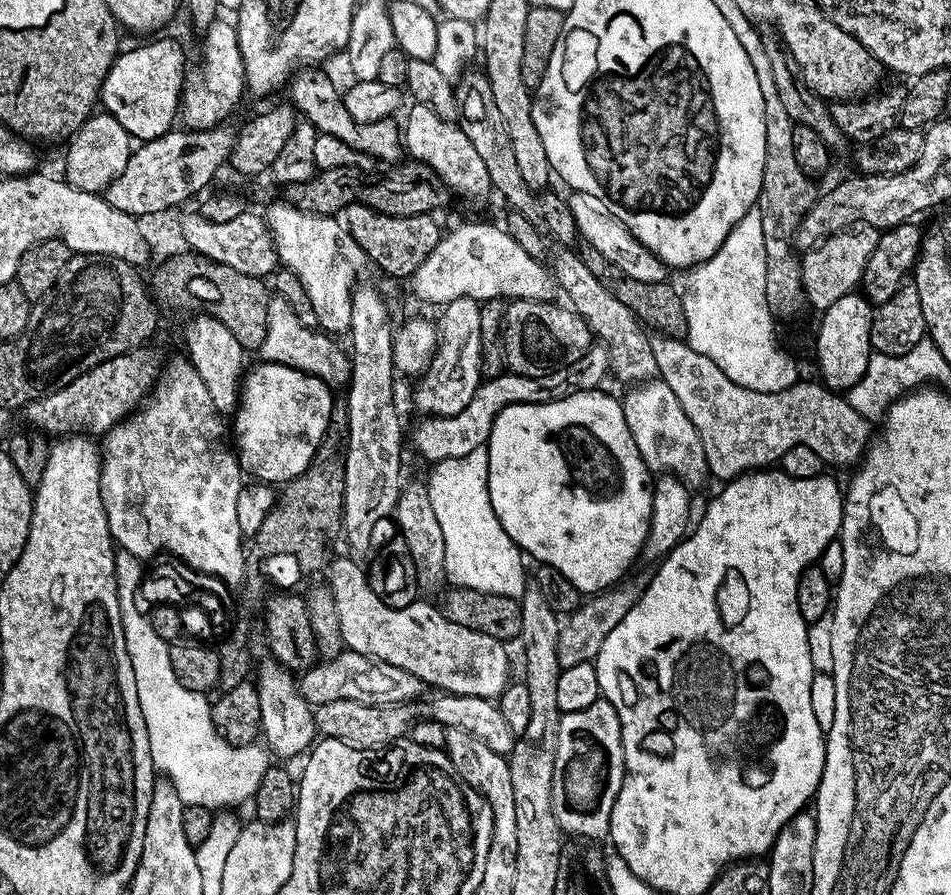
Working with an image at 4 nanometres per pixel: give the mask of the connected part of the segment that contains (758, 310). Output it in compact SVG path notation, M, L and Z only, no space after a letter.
M753 206L747 214L738 221L730 230L730 234L726 234L726 238L722 242L722 246L716 251L709 260L696 265L691 269L688 280L688 296L683 297L684 309L686 310L686 318L688 319L688 334L686 342L696 352L704 353L706 358L710 358L714 362L714 366L718 366L722 370L722 374L726 374L730 378L730 382L738 382L744 385L746 390L761 390L762 382L760 382L760 319L769 315L768 304L766 303L766 238L762 232L762 214L759 207Z

